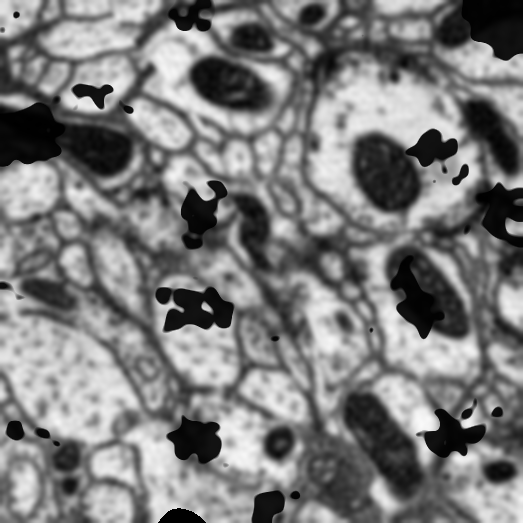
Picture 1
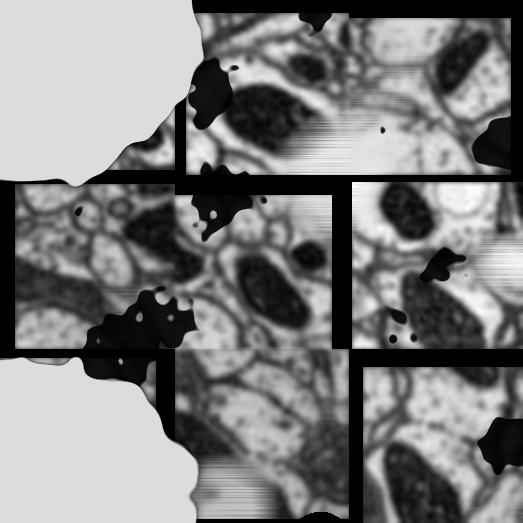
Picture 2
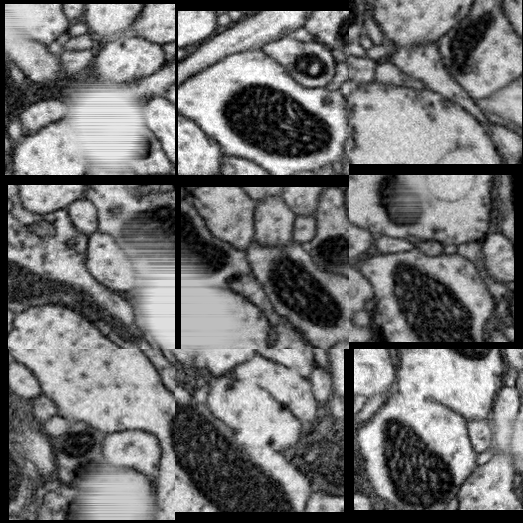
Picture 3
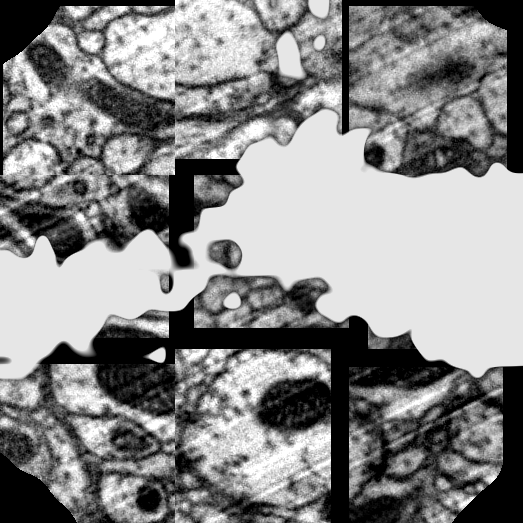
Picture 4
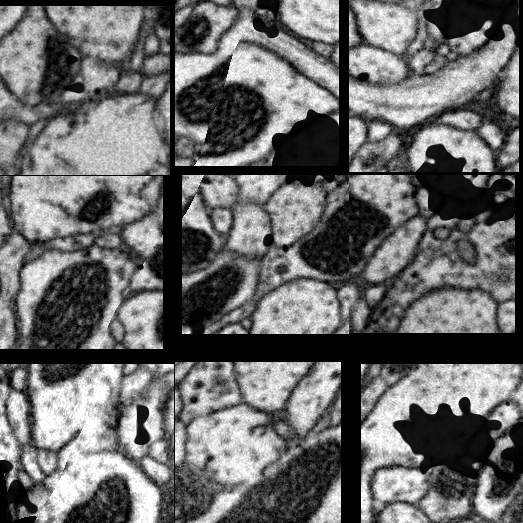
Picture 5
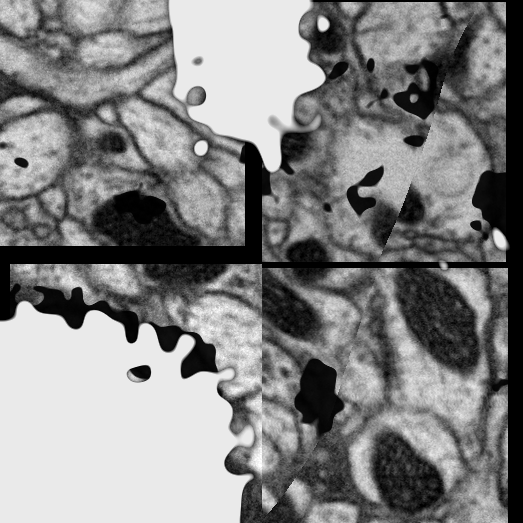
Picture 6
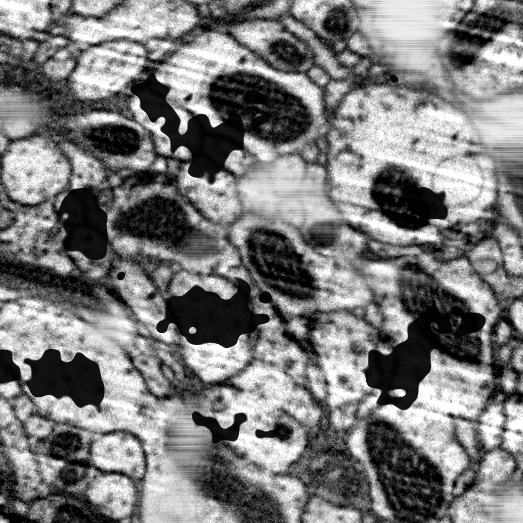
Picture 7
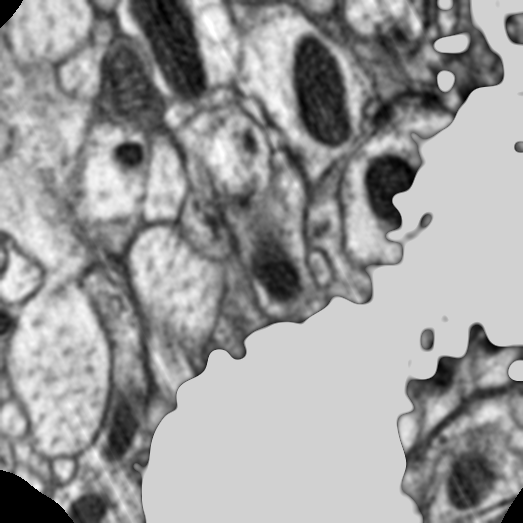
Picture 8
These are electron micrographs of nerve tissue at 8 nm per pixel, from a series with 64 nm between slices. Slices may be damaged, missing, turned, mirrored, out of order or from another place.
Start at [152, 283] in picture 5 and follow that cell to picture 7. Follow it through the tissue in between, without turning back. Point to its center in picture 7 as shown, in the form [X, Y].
[326, 229]

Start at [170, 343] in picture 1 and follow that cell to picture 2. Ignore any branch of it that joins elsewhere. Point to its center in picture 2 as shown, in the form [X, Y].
[206, 343]

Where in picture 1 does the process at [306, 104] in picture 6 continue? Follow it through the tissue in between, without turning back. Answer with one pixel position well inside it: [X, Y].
[244, 96]

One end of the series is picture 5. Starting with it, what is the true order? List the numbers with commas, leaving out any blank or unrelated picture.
5, 6, 3, 2, 7, 4, 8, 1

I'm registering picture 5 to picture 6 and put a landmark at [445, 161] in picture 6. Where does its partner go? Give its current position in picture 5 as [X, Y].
[69, 163]

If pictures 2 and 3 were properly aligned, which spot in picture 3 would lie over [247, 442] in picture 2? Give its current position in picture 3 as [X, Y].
[242, 435]

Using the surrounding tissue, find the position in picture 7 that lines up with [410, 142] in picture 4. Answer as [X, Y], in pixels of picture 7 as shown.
[297, 466]

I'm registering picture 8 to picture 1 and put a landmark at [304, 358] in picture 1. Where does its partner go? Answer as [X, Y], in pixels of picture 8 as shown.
[211, 184]

